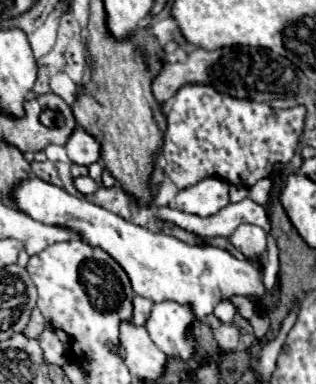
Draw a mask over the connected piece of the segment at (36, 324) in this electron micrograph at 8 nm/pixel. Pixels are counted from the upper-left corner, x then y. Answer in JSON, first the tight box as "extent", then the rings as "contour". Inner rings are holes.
{"extent":[26,309,50,339],"contour":[[[34,309],[34,311],[32,311],[32,319],[30,319],[28,327],[26,327],[26,335],[32,337],[32,339],[38,339],[40,333],[42,333],[44,329],[48,329],[48,327],[50,327],[48,319],[46,319],[38,309]]]}

